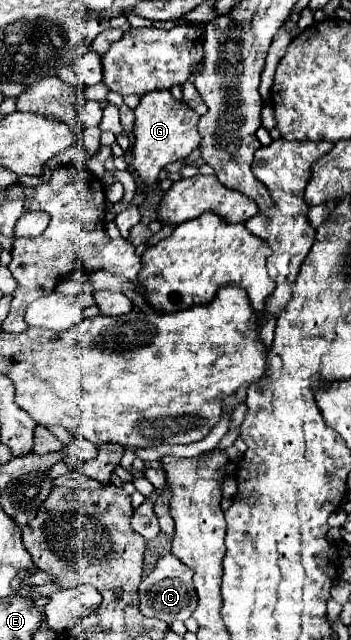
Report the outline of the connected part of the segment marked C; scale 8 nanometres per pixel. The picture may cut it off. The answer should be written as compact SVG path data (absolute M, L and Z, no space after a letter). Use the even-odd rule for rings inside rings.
M167 554L163 556L155 570L143 578L141 586L139 586L139 610L145 612L149 618L159 618L167 624L175 622L175 620L181 620L185 622L187 618L191 618L195 606L197 606L197 594L195 594L195 586L193 586L193 570L189 566L185 566L183 562L179 562L173 554Z

